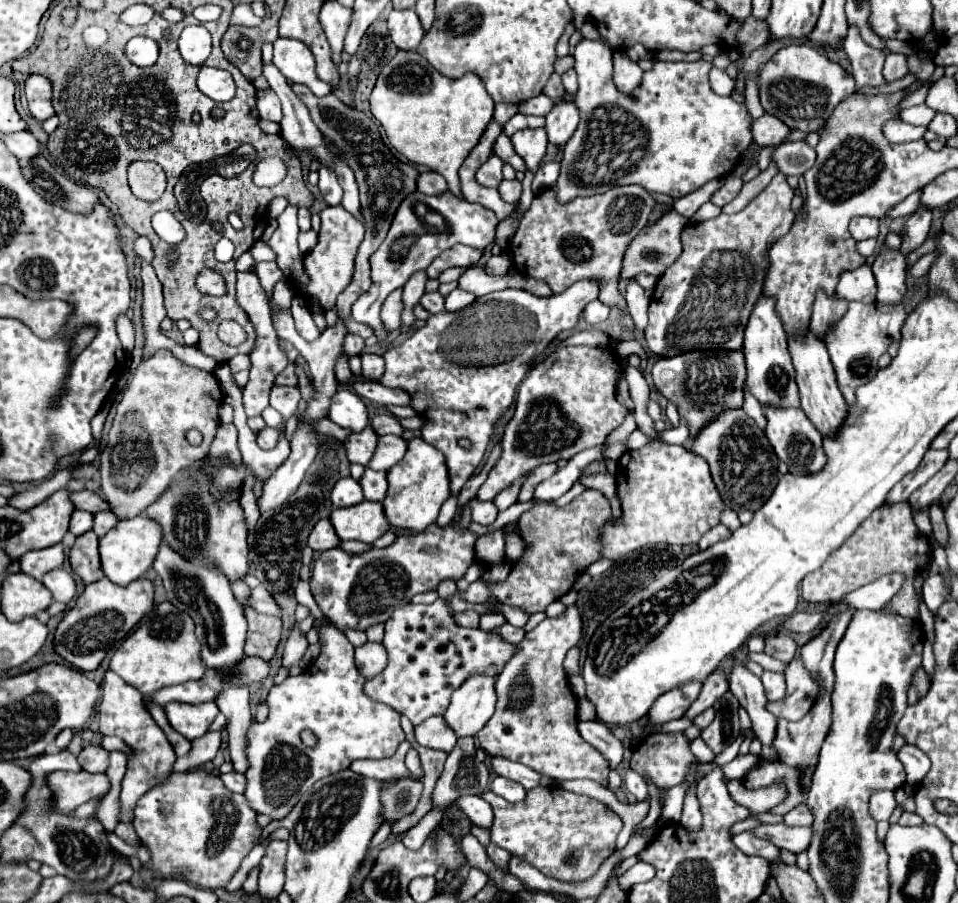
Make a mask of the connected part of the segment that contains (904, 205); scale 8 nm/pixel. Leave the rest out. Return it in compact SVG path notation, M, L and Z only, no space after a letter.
M915 191L915 193L911 193L905 201L901 201L895 209L891 209L891 219L897 219L897 217L905 217L905 215L911 215L915 209L917 209L917 205L919 205L919 197L921 197L921 191Z

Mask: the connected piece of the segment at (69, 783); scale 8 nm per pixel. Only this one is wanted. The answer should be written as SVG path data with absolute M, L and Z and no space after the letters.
M51 771L45 777L45 785L51 791L53 807L69 815L87 801L101 801L109 791L109 777L105 773L71 773Z

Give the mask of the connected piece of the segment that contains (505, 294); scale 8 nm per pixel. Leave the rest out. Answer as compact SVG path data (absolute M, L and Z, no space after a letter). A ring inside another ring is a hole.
M595 279L577 281L565 293L551 295L547 299L535 297L521 289L495 291L495 293L477 297L471 305L459 311L453 311L453 313L443 311L437 315L431 315L425 321L425 327L415 331L401 345L385 351L383 357L385 357L387 369L383 377L379 379L379 383L385 387L403 389L411 395L411 407L423 419L423 427L421 427L423 441L437 447L447 459L451 493L457 493L483 461L493 429L497 421L507 413L507 409L515 403L515 391L519 383L525 379L525 375L529 373L531 363L539 355L543 355L543 351L547 349L547 345L553 341L553 337L559 331L573 329L577 325L577 319L583 313L585 305L597 299L599 287L601 283ZM461 437L471 439L473 443L471 451L465 451L459 447L457 441Z

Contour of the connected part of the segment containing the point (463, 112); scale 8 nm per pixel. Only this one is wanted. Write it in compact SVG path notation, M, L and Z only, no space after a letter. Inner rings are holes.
M397 51L397 55L383 67L369 101L371 113L383 125L391 145L411 163L425 165L431 171L441 173L449 191L463 199L457 171L471 149L479 143L495 109L483 81L479 81L475 73L467 73L461 79L451 81L433 69L433 65L417 51ZM417 127L419 135L413 133Z

